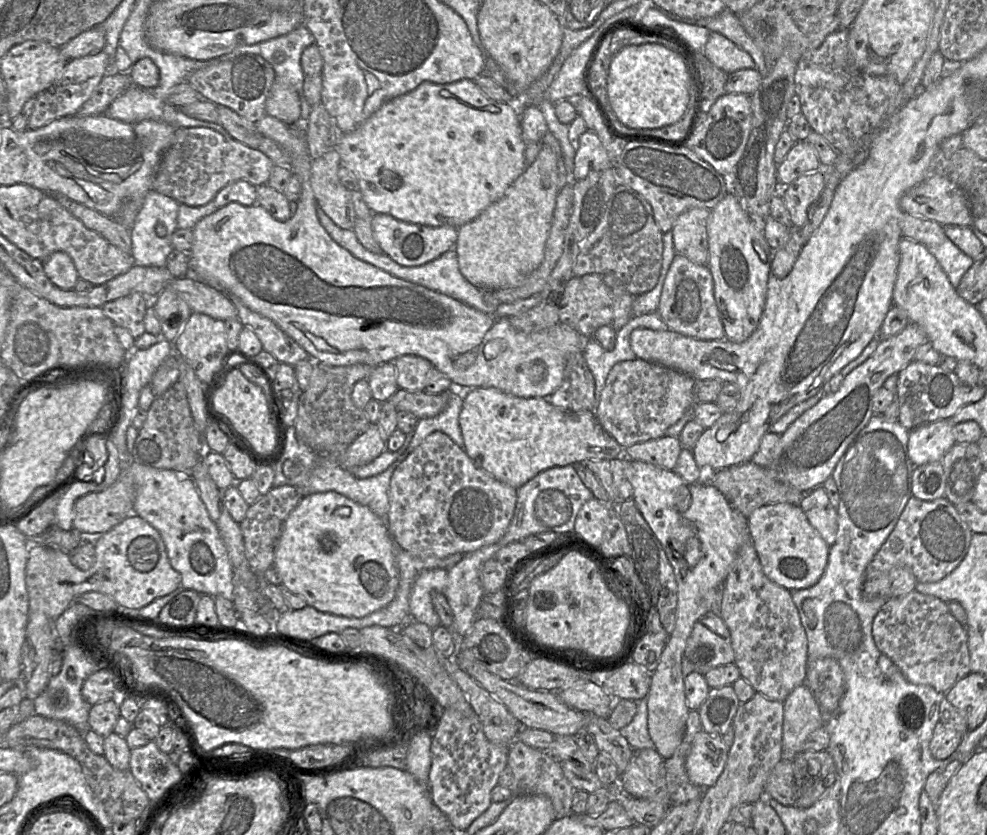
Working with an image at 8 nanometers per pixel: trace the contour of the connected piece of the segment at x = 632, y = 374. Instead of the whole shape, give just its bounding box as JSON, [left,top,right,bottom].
[594,358,698,449]

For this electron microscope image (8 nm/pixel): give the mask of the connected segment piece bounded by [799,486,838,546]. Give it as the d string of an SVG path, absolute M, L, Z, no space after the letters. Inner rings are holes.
M817 486L807 492L799 506L810 524L831 546L837 536L837 510L831 505L823 486Z

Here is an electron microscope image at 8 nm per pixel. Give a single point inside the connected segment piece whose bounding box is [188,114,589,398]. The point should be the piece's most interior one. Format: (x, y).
(343, 311)

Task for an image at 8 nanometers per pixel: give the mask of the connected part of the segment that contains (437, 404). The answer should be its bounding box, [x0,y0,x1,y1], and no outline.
[388,389,448,420]

